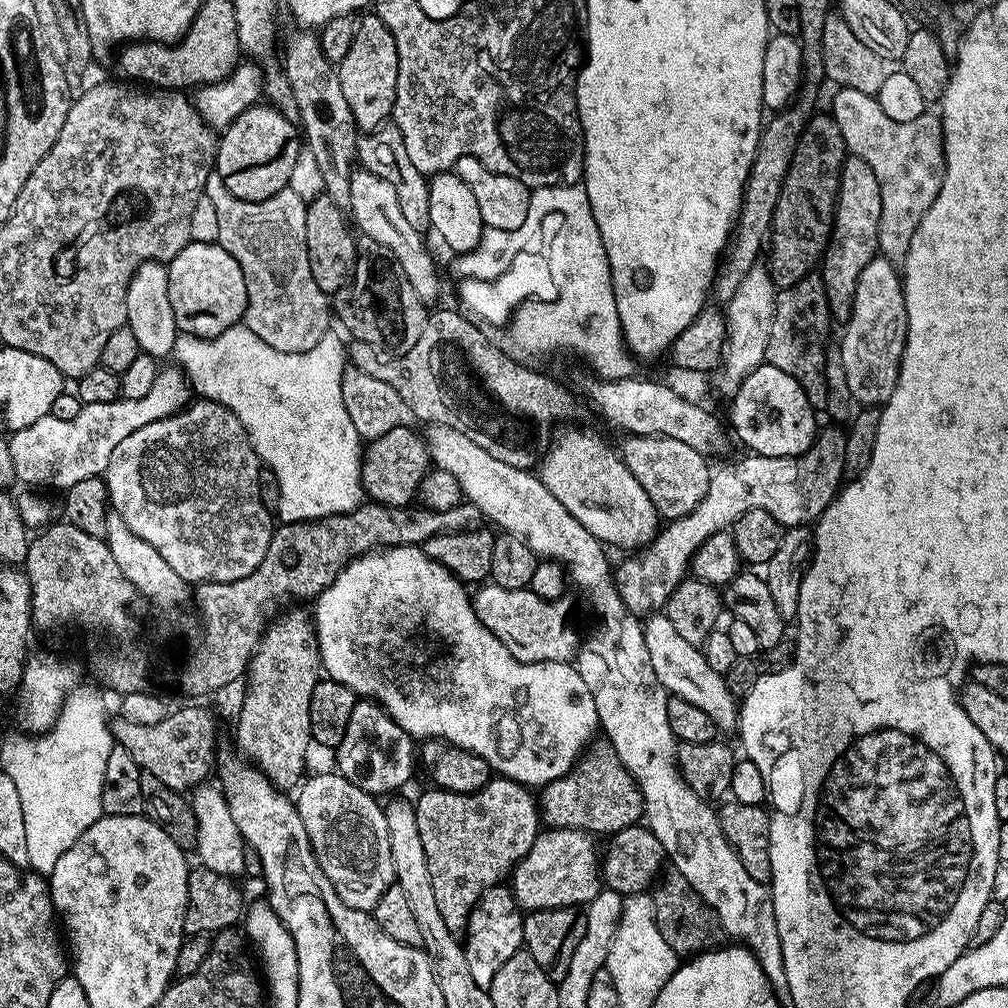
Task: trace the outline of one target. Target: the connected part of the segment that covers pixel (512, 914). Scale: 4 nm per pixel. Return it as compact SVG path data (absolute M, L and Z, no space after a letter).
M504 886L486 890L470 914L466 939L463 941L466 966L470 966L470 974L476 985L487 990L494 980L494 974L502 970L502 962L521 951L523 943L524 916L513 893Z

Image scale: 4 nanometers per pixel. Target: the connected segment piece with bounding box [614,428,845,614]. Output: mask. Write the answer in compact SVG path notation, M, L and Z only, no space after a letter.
M828 428L825 432L823 429L817 435L816 441L801 456L744 454L741 460L736 460L733 464L724 464L717 472L715 469L709 475L708 489L702 502L698 502L698 506L694 506L694 510L690 510L690 514L677 520L667 521L651 544L641 547L635 554L629 555L632 557L622 561L620 569L618 567L615 569L615 586L628 611L632 614L641 614L640 612L651 614L663 609L667 605L672 591L689 575L692 559L698 546L702 546L702 542L706 542L706 538L710 538L710 534L729 531L733 522L742 518L742 514L746 514L746 510L766 510L778 523L783 524L785 529L808 526L819 520L820 515L827 510L829 502L836 497L842 487L840 476L845 475L844 437L845 433L841 429L840 432L836 428Z

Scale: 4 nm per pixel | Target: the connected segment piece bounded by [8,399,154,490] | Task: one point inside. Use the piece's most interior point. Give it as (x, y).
(55, 452)

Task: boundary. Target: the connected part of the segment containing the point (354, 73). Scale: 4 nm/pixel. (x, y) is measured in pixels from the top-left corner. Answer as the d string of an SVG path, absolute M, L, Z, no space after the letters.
M364 15L359 17L353 41L338 65L342 95L350 105L350 114L354 114L354 122L361 133L372 132L381 124L389 123L398 86L398 50L394 46L394 34L390 34L382 18Z

